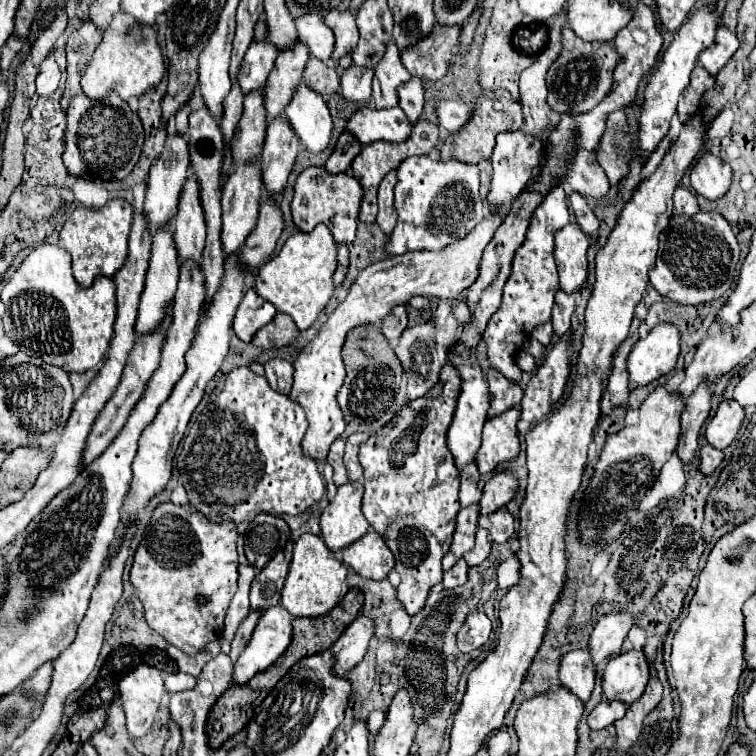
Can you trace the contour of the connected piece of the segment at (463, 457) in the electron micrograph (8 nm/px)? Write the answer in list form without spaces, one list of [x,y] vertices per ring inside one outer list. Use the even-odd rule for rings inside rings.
[[[453,345],[449,347],[449,359],[455,363],[463,383],[461,383],[461,393],[457,399],[457,409],[453,415],[453,423],[447,433],[447,447],[455,459],[455,467],[463,471],[469,463],[475,461],[475,455],[481,447],[481,431],[487,421],[487,409],[489,409],[489,387],[485,383],[485,377],[481,373],[481,367],[475,359],[473,349],[465,349],[463,345]]]

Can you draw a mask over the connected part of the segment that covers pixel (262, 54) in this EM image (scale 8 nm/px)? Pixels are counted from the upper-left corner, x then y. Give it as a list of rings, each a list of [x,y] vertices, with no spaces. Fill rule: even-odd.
[[[269,41],[249,45],[249,51],[245,53],[241,67],[237,69],[237,83],[243,91],[243,95],[265,89],[267,77],[273,71],[273,63],[275,63],[277,55],[279,55],[279,51]]]

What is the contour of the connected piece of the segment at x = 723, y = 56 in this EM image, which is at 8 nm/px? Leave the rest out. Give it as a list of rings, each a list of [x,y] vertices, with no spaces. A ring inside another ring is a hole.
[[[721,25],[717,29],[715,43],[711,47],[707,47],[705,51],[701,51],[699,63],[709,71],[709,75],[717,75],[717,71],[721,71],[721,67],[725,67],[725,63],[735,55],[737,49],[739,49],[737,35]]]

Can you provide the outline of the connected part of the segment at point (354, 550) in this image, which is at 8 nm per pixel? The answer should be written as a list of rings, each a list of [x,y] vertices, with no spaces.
[[[369,531],[355,543],[347,545],[343,549],[343,563],[369,579],[385,579],[395,565],[389,547],[375,531]]]

